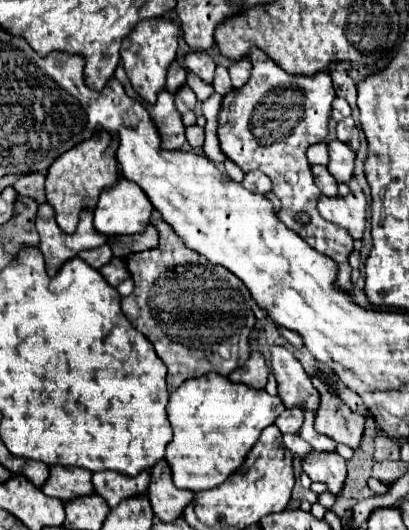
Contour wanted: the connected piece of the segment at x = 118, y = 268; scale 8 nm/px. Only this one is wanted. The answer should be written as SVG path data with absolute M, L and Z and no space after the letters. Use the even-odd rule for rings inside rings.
M112 258L106 266L102 266L100 268L100 274L108 280L108 284L110 286L118 286L122 280L126 280L130 274L128 274L128 270L126 270L126 266L124 266L124 260L122 258Z

